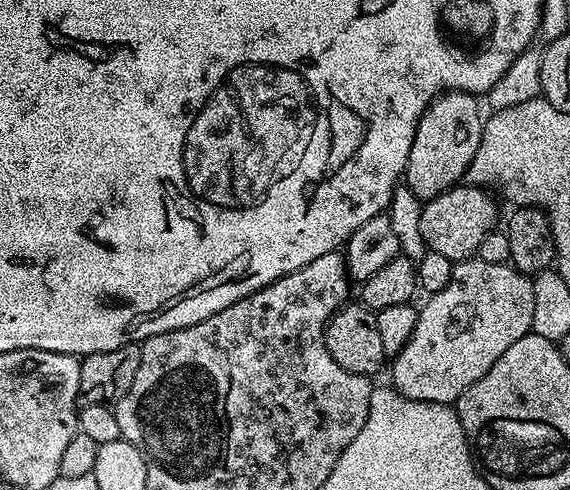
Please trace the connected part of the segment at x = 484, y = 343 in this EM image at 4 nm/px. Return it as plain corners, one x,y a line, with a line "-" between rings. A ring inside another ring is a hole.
467,259
457,262
452,271
452,279
448,279
448,287
429,294
425,299
426,306
418,309
416,327
404,343
404,347
392,359
389,366
392,388
408,399
416,399
424,403
440,403
453,406
516,343
516,339
524,339
531,333
533,315
535,314
535,296
533,280
521,273
509,263
501,265
498,261
478,261

